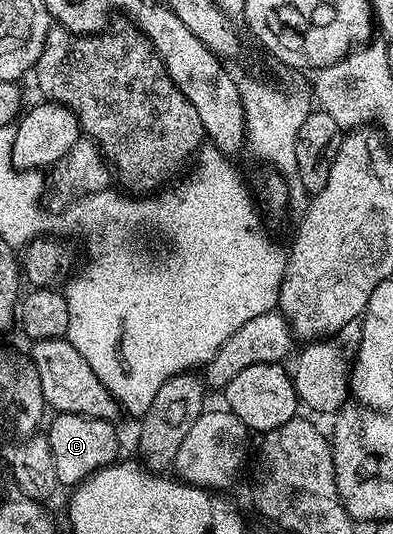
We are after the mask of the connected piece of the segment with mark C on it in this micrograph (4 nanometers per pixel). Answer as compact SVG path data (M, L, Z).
M54 413L52 417L47 437L58 487L75 487L84 478L90 478L97 470L102 470L104 466L114 465L118 461L117 449L120 448L121 442L117 439L117 430L110 419L58 413Z

